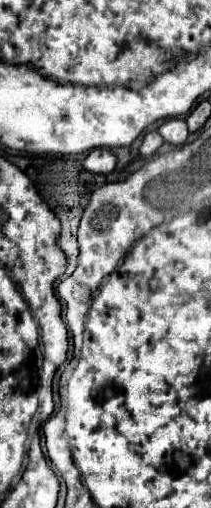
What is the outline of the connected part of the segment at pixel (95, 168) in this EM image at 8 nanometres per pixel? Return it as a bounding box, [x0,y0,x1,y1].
[83,149,117,173]

